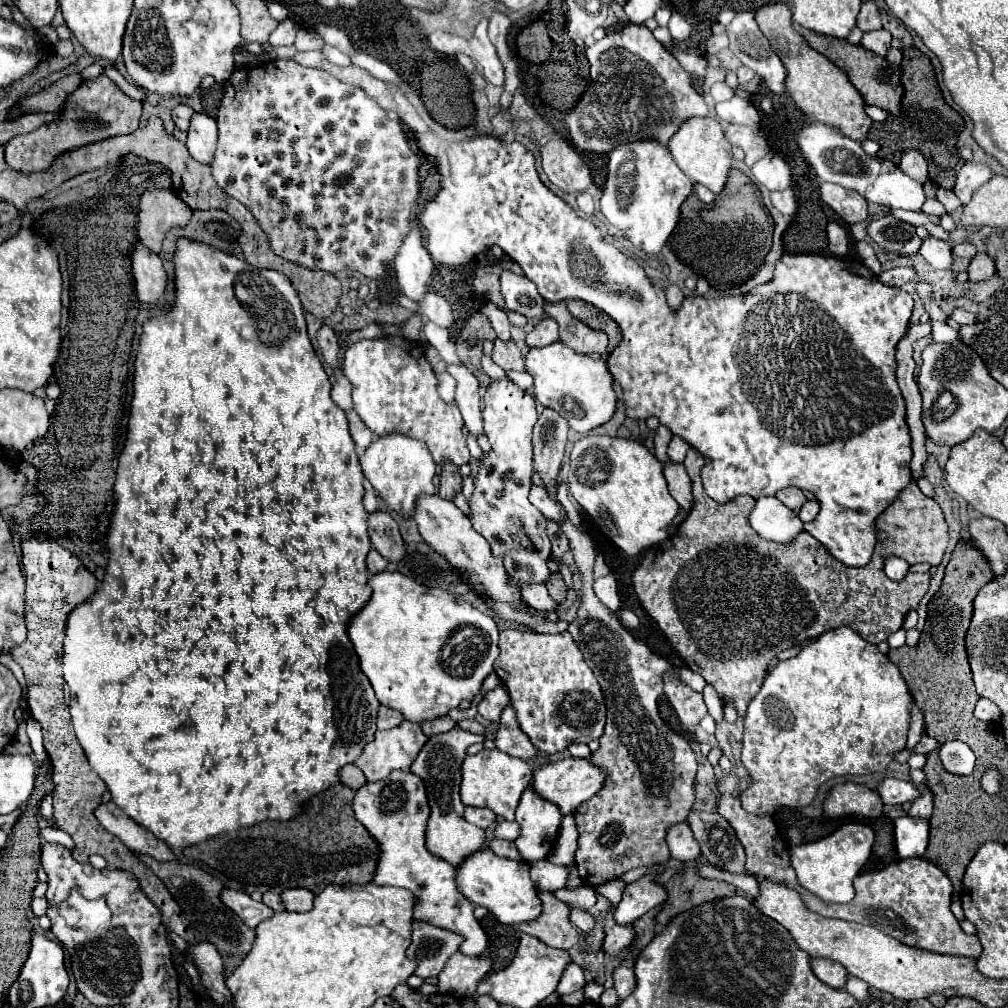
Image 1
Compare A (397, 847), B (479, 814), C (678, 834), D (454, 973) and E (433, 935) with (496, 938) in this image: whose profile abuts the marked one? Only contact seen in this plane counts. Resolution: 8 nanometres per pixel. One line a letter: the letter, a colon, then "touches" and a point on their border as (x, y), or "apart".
A: touches (485, 935)
B: apart
C: apart
D: touches (491, 960)
E: apart

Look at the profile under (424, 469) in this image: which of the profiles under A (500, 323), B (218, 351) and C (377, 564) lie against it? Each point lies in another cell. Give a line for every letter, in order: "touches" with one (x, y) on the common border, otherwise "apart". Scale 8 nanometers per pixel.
A: apart
B: touches (360, 466)
C: apart

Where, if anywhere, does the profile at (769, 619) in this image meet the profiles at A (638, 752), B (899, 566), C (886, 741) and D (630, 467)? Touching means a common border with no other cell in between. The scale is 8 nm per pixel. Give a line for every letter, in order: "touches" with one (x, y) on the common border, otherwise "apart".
A: touches (696, 672)
B: touches (890, 577)
C: touches (851, 629)
D: touches (656, 543)

